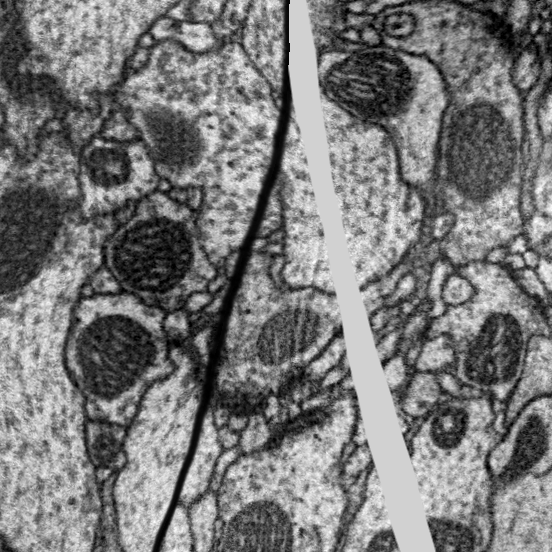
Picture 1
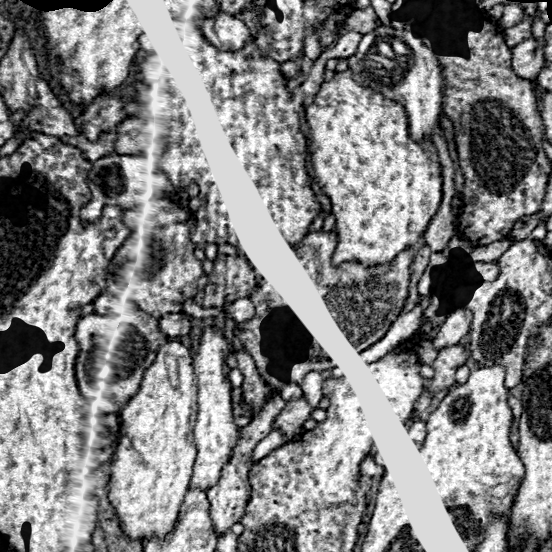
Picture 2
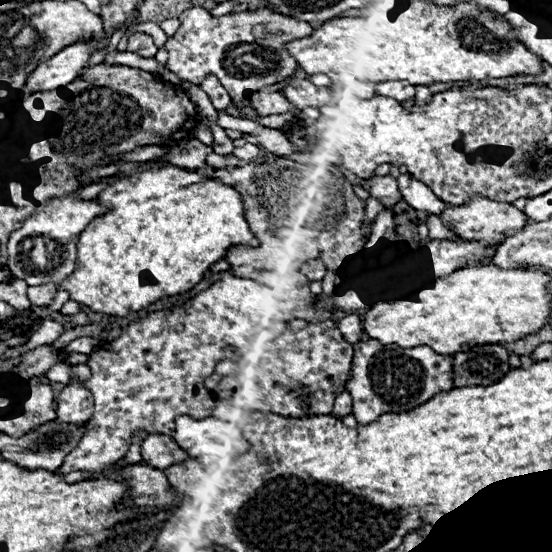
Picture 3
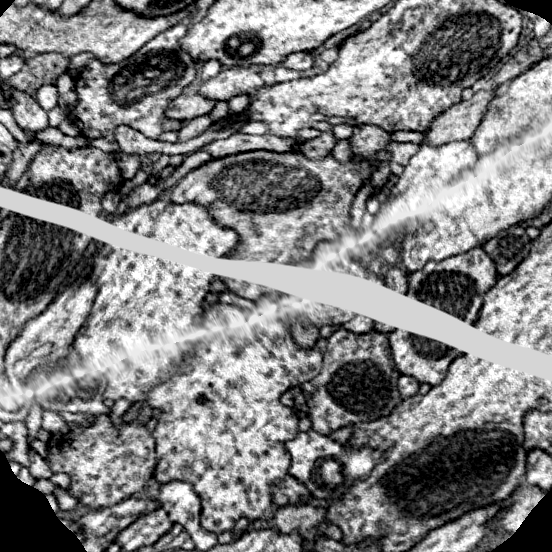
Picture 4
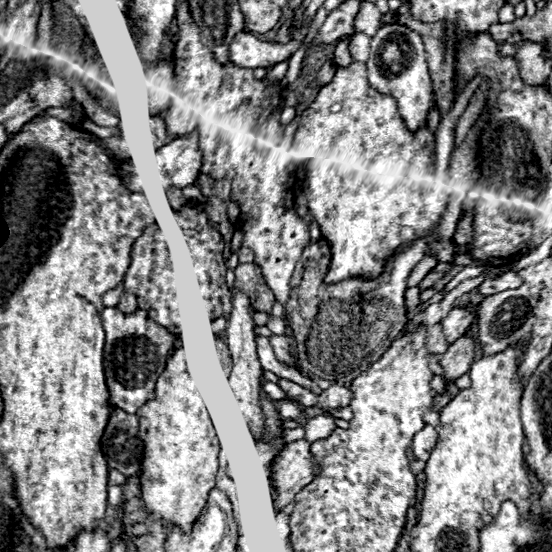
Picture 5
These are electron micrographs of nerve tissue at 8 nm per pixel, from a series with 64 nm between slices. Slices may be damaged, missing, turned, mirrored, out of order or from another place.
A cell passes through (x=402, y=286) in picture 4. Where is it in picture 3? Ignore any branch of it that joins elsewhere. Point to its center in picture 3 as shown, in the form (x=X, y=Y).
(x=350, y=326)

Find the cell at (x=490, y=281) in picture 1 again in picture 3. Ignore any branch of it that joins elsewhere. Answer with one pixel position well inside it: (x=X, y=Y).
(x=247, y=52)

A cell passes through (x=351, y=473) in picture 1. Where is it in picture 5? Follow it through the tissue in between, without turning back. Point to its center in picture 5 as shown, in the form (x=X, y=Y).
(x=421, y=447)

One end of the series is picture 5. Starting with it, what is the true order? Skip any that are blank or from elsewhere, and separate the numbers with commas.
5, 3, 2, 4, 1

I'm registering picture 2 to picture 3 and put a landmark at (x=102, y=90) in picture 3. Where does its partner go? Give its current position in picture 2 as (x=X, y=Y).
(x=530, y=166)

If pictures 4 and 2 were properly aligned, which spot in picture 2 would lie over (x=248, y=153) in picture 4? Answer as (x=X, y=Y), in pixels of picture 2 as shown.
(x=373, y=338)

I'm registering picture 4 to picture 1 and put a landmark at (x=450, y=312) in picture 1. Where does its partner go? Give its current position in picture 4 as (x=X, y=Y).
(x=153, y=130)

